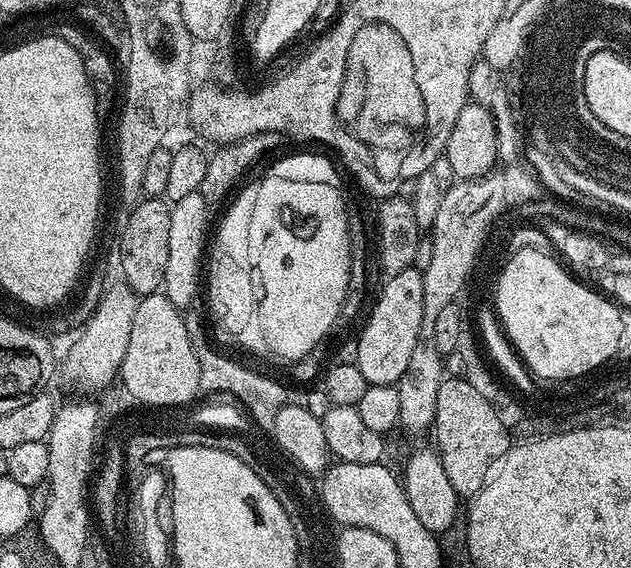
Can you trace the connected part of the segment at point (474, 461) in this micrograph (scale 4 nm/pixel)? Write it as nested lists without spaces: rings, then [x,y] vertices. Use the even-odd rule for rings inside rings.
[[[445,378],[439,386],[439,398],[435,402],[435,418],[431,429],[431,436],[437,439],[435,451],[441,457],[443,470],[447,470],[447,478],[451,486],[455,486],[458,497],[472,498],[483,486],[487,470],[491,470],[494,457],[500,455],[505,443],[509,441],[507,430],[499,420],[495,407],[483,398],[464,378]]]

